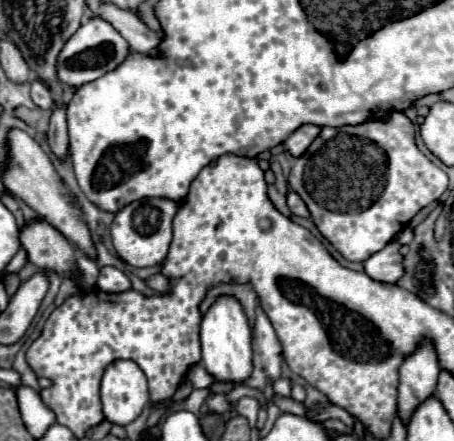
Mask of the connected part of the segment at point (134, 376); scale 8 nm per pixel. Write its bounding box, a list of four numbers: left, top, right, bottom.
[101,361,149,425]

